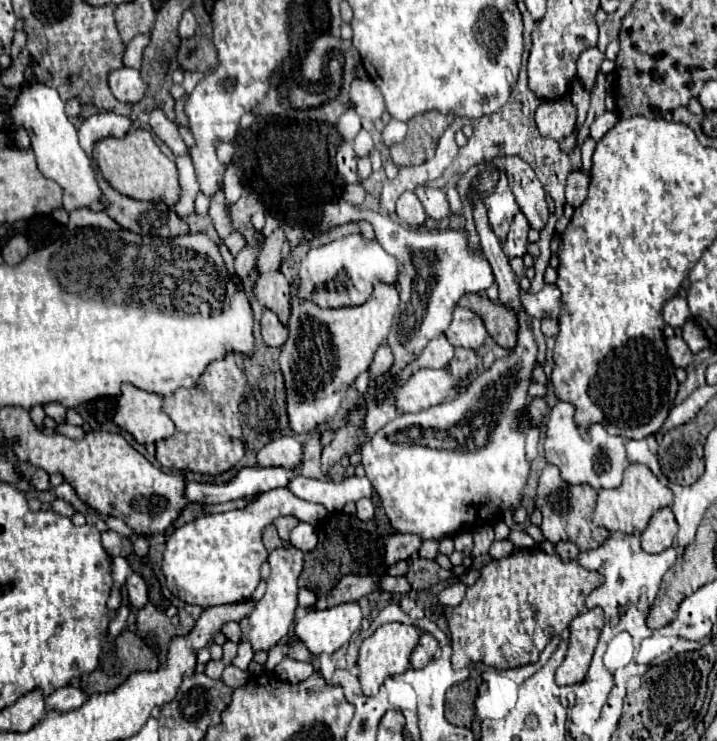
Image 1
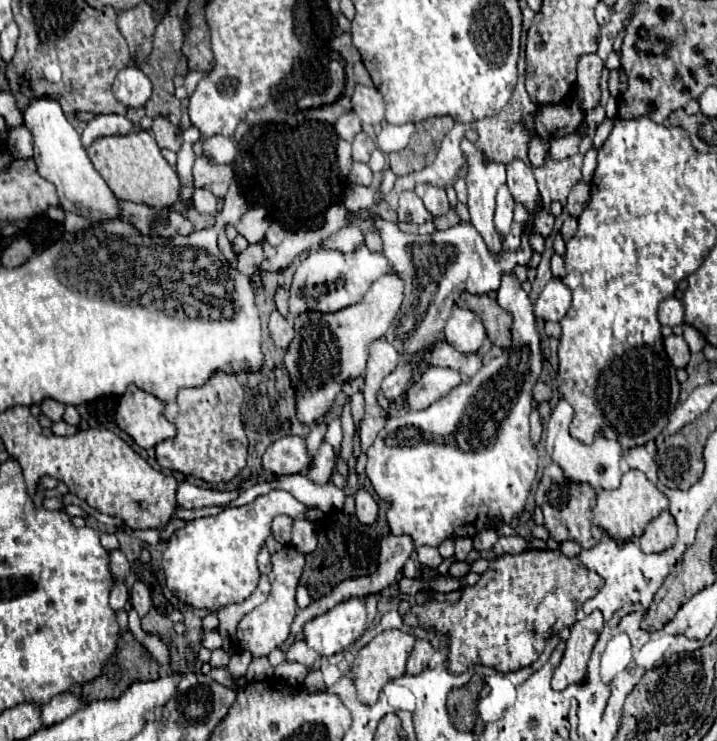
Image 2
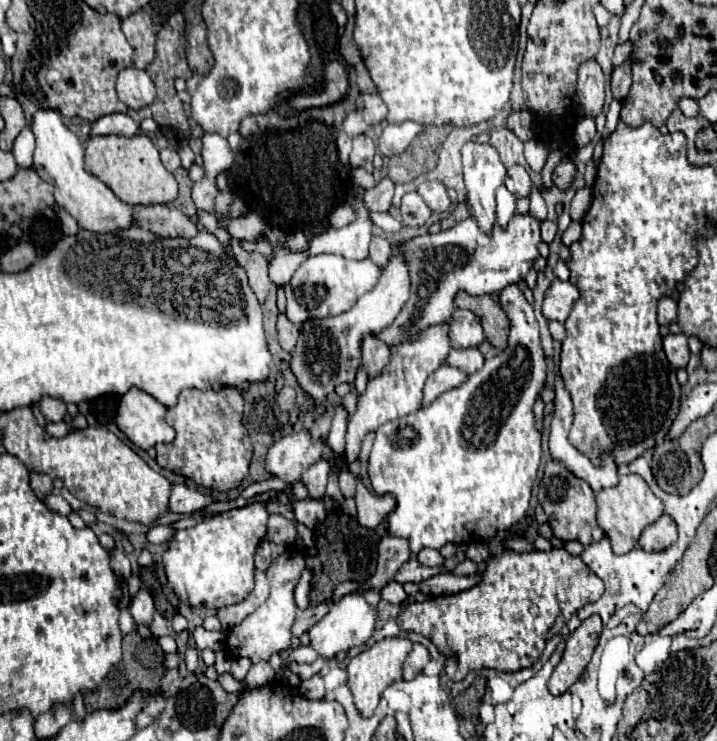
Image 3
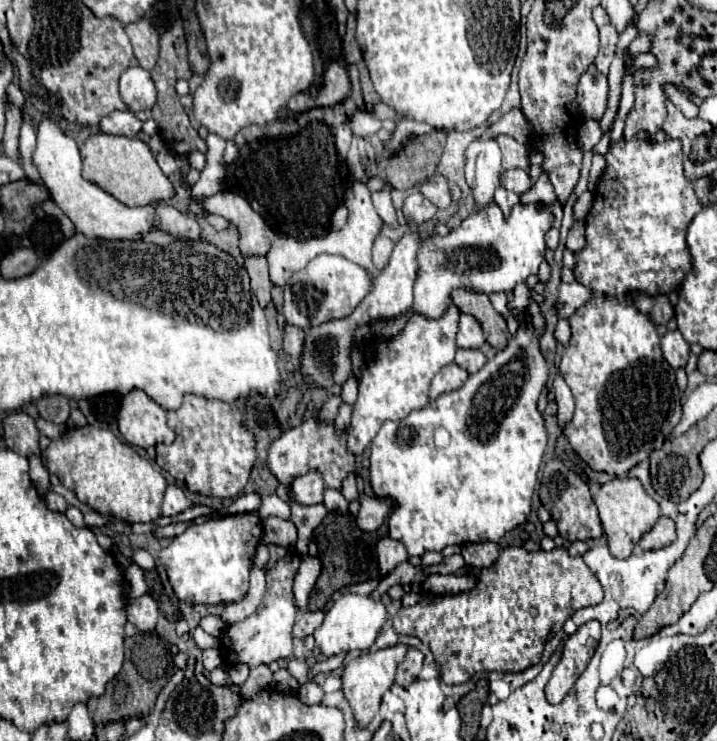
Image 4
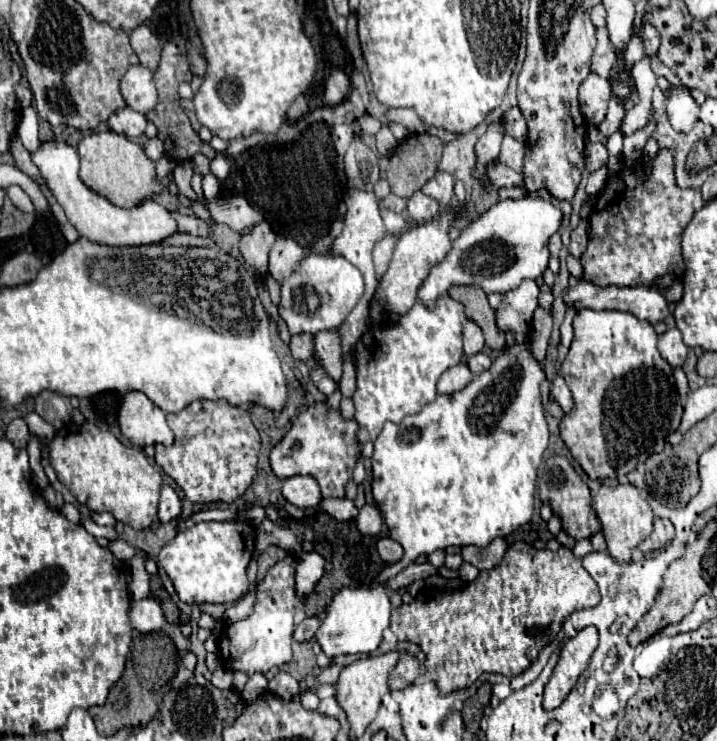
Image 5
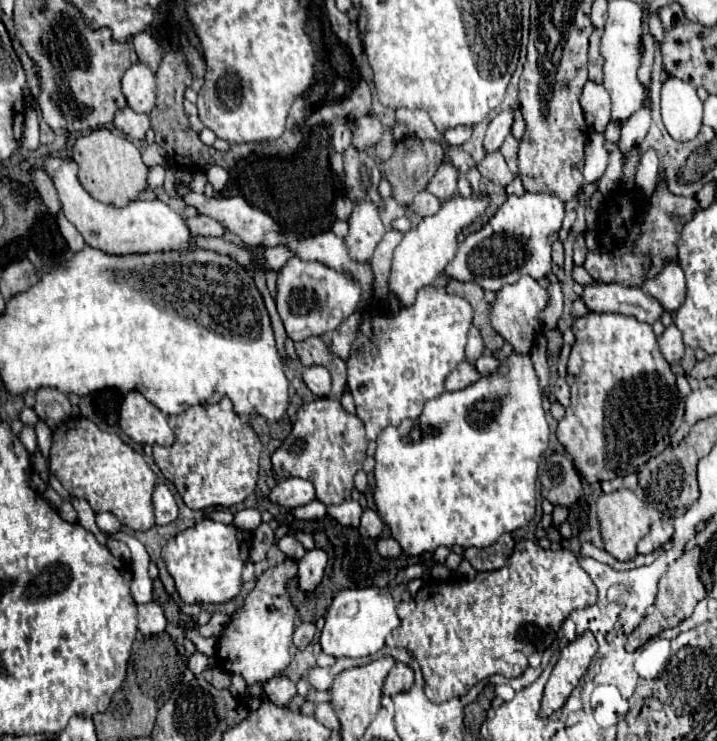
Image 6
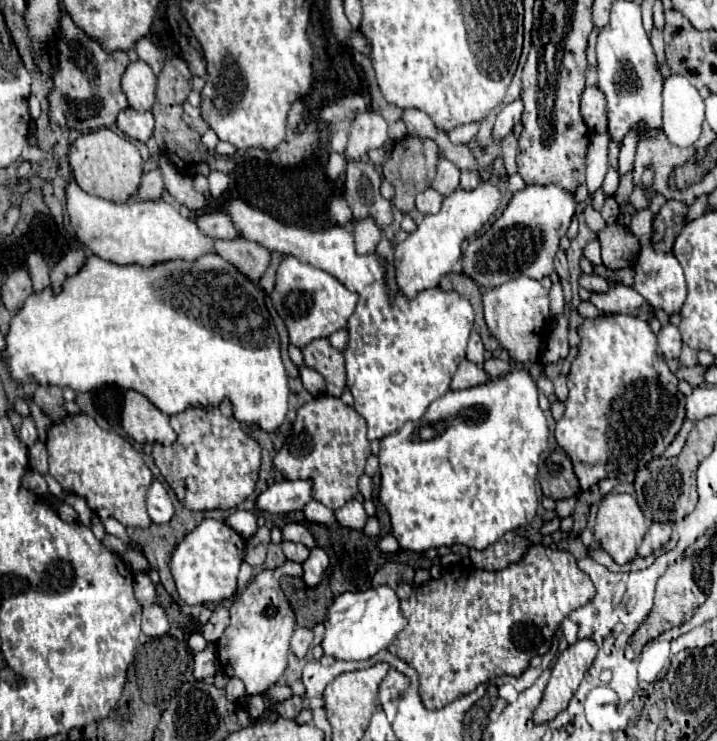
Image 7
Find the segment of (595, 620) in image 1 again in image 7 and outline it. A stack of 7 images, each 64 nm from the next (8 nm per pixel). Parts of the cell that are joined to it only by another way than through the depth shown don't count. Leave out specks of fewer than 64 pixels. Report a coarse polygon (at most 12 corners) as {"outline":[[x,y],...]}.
{"outline":[[576,640],[558,656],[536,724],[568,706],[592,666],[596,642]]}

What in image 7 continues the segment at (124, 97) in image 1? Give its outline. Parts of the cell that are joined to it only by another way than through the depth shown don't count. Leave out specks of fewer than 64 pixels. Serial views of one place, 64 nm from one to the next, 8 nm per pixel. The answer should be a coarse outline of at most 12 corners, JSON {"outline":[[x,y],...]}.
{"outline":[[142,60],[122,76],[130,108],[146,112],[154,106],[156,76]]}

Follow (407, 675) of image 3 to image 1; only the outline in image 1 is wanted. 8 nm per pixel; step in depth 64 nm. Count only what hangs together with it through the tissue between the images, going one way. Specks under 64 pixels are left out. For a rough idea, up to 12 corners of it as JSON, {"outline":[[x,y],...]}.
{"outline":[[424,632],[410,658],[412,668],[424,668],[438,650],[438,640]]}

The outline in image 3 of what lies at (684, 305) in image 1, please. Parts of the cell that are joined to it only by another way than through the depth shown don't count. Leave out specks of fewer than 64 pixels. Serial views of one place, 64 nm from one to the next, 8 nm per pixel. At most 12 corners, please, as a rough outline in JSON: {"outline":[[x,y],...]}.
{"outline":[[660,298],[658,324],[668,326],[678,318],[678,304]]}

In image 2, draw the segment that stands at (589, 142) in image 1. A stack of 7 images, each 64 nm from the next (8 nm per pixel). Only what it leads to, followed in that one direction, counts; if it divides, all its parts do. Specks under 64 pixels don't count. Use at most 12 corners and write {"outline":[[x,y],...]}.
{"outline":[[596,148],[584,154],[582,180],[590,184],[596,168]]}

